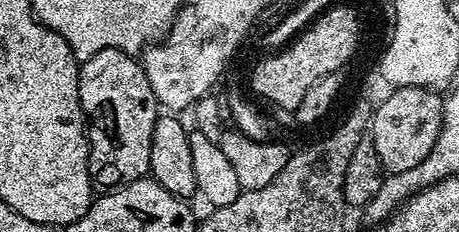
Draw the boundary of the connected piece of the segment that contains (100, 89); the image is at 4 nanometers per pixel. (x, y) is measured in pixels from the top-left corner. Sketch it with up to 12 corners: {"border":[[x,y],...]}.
{"border":[[104,49],[80,62],[89,176],[149,173],[159,116],[142,62]]}

